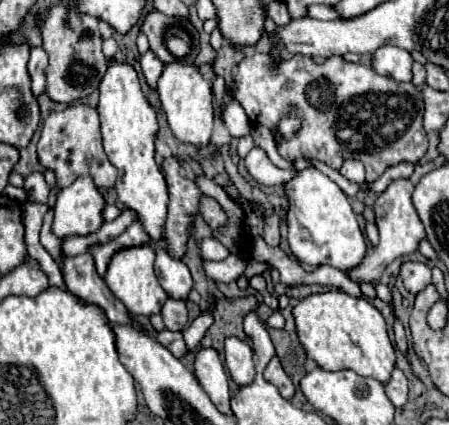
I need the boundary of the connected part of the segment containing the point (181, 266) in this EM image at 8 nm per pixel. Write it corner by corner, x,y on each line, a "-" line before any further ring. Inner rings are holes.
156,249
156,275
160,281
160,287
168,293
172,299
188,299
188,293
192,289
192,275
184,261
172,259
166,249

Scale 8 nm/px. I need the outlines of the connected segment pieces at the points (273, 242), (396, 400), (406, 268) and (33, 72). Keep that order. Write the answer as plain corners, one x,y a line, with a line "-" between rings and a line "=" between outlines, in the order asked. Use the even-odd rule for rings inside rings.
266,215
264,217
264,233
262,239
270,247
278,247
280,243
280,217
278,215
=
394,369
390,383
386,385
386,395
394,407
402,407
408,401
408,381
400,369
=
404,263
400,269
400,277
404,279
404,287
412,295
420,293
424,287
428,287
428,283
432,283
430,269
424,263
=
36,47
30,51
30,61
28,61
28,73
32,79
32,93
36,97
40,97
44,93
46,87
46,77
44,77
44,69
48,65
48,55
42,47

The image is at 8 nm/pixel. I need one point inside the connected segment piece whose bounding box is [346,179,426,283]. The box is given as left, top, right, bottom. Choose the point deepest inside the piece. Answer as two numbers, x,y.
400,229

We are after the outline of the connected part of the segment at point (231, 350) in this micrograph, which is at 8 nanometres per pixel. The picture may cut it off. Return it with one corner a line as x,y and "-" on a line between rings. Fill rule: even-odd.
228,337
226,351
224,351
224,363
236,385
244,387
244,385
252,383
254,361
252,361
252,347
246,341
242,341
238,337

